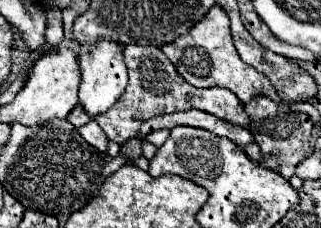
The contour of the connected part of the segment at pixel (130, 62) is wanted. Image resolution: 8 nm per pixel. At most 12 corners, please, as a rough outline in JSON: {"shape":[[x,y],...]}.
{"shape":[[125,46],[129,84],[95,122],[123,144],[159,114],[247,126],[227,88],[195,88],[157,46]]}

